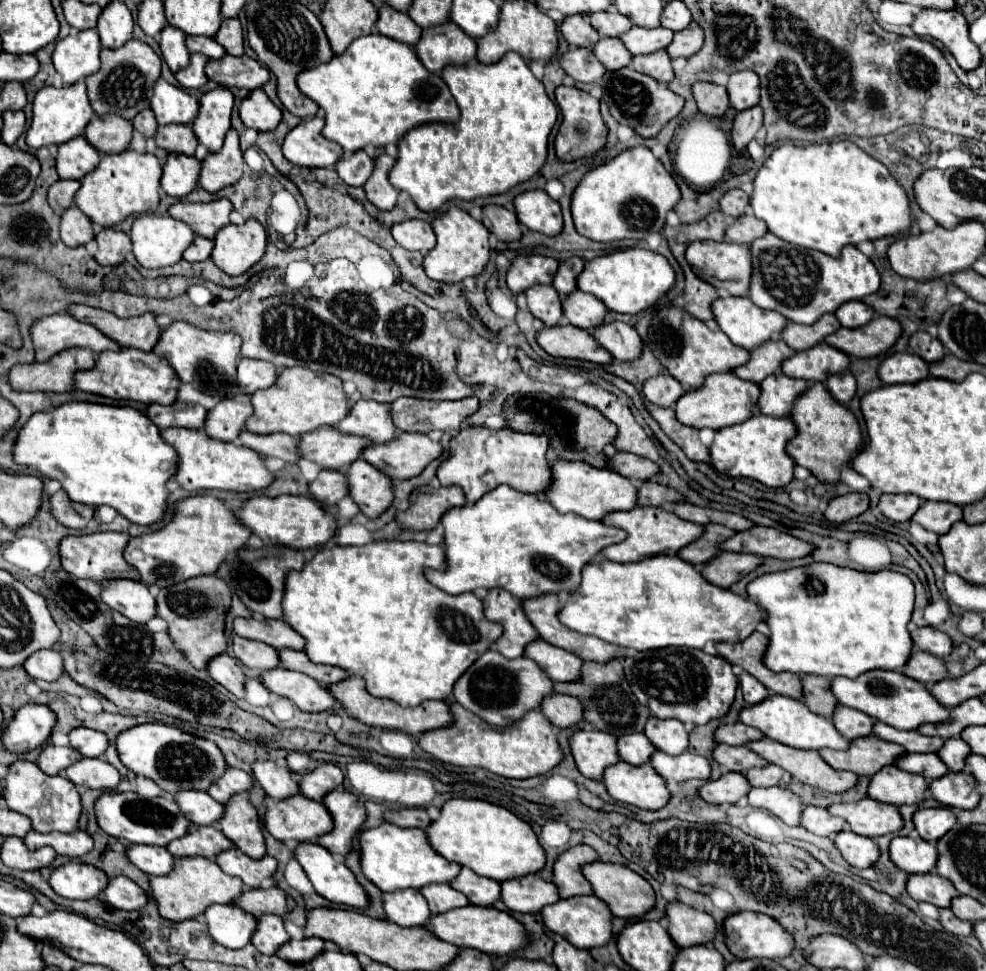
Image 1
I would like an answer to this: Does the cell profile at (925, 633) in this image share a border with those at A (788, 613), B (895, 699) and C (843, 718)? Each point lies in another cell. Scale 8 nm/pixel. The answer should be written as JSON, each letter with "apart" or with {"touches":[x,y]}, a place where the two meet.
{"A":{"touches":[911,637]},"B":"apart","C":"apart"}

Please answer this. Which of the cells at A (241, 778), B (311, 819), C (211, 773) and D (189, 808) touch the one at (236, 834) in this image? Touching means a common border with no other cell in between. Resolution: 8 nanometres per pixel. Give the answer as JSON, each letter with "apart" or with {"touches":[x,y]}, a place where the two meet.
{"A":{"touches":[235,796]},"B":{"touches":[262,823]},"C":"apart","D":{"touches":[222,817]}}

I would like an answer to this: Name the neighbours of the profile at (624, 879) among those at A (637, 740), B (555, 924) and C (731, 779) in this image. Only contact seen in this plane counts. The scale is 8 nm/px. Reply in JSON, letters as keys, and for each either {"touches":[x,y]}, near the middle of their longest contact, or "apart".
{"A":"apart","B":{"touches":[605,903]},"C":"apart"}

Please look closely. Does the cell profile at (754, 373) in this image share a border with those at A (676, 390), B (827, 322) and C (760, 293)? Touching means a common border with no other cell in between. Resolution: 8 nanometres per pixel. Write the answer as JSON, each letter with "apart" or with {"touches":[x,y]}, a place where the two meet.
{"A":"apart","B":{"touches":[788,345]},"C":"apart"}

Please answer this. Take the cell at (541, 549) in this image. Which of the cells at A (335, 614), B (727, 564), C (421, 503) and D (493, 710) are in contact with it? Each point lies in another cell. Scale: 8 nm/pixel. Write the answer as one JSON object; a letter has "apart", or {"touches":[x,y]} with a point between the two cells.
{"A":{"touches":[442,569]},"B":"apart","C":{"touches":[450,507]},"D":"apart"}

